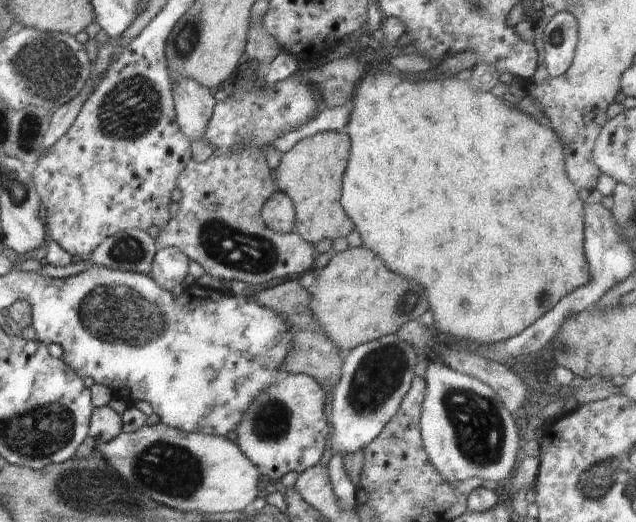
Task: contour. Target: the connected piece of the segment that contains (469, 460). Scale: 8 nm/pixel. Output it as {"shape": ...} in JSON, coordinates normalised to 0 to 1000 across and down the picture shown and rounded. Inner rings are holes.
{"shape":[[[687,690],[678,693],[667,718],[668,762],[660,793],[660,833],[675,881],[701,921],[730,921],[736,916],[797,925],[813,889],[813,862],[821,852],[814,820],[803,791],[781,762],[780,751],[755,724],[717,709]]]}

